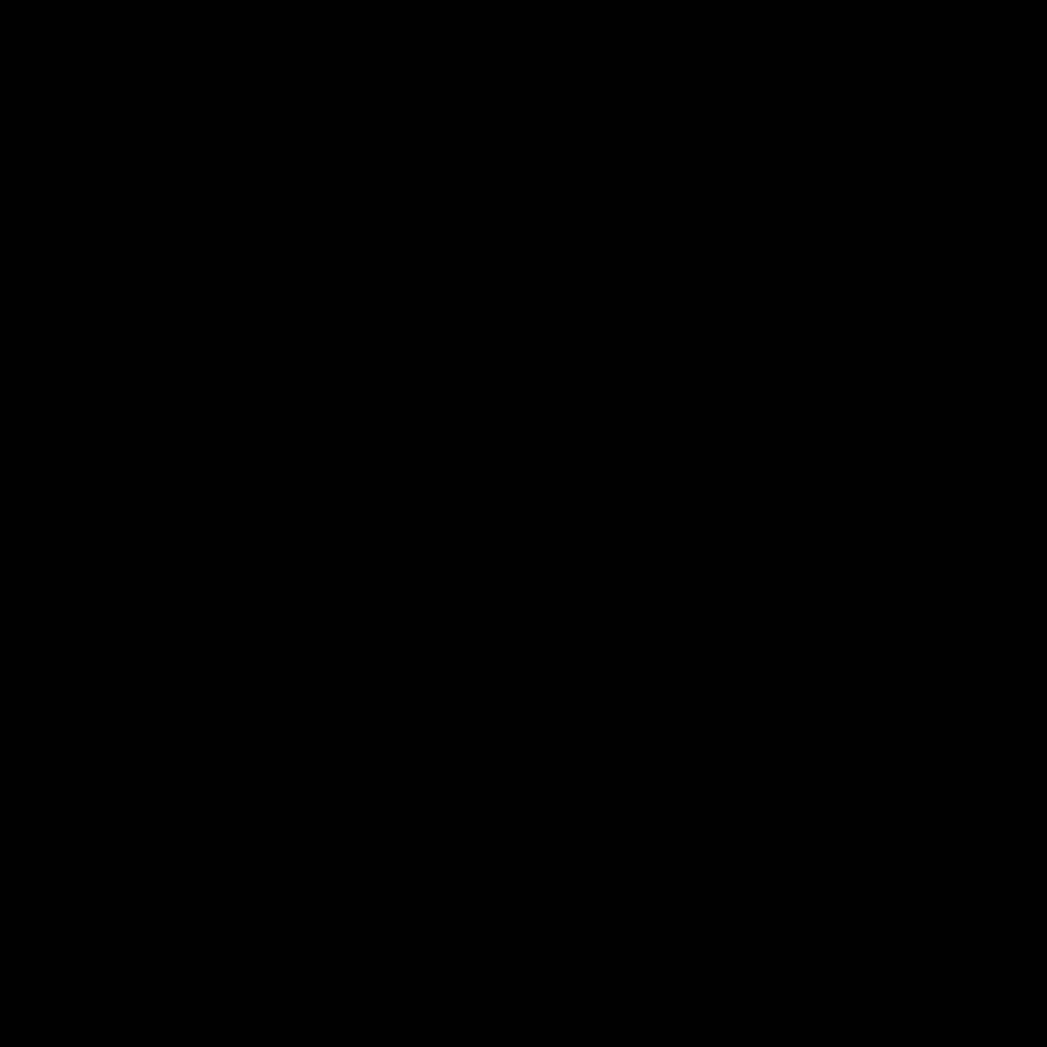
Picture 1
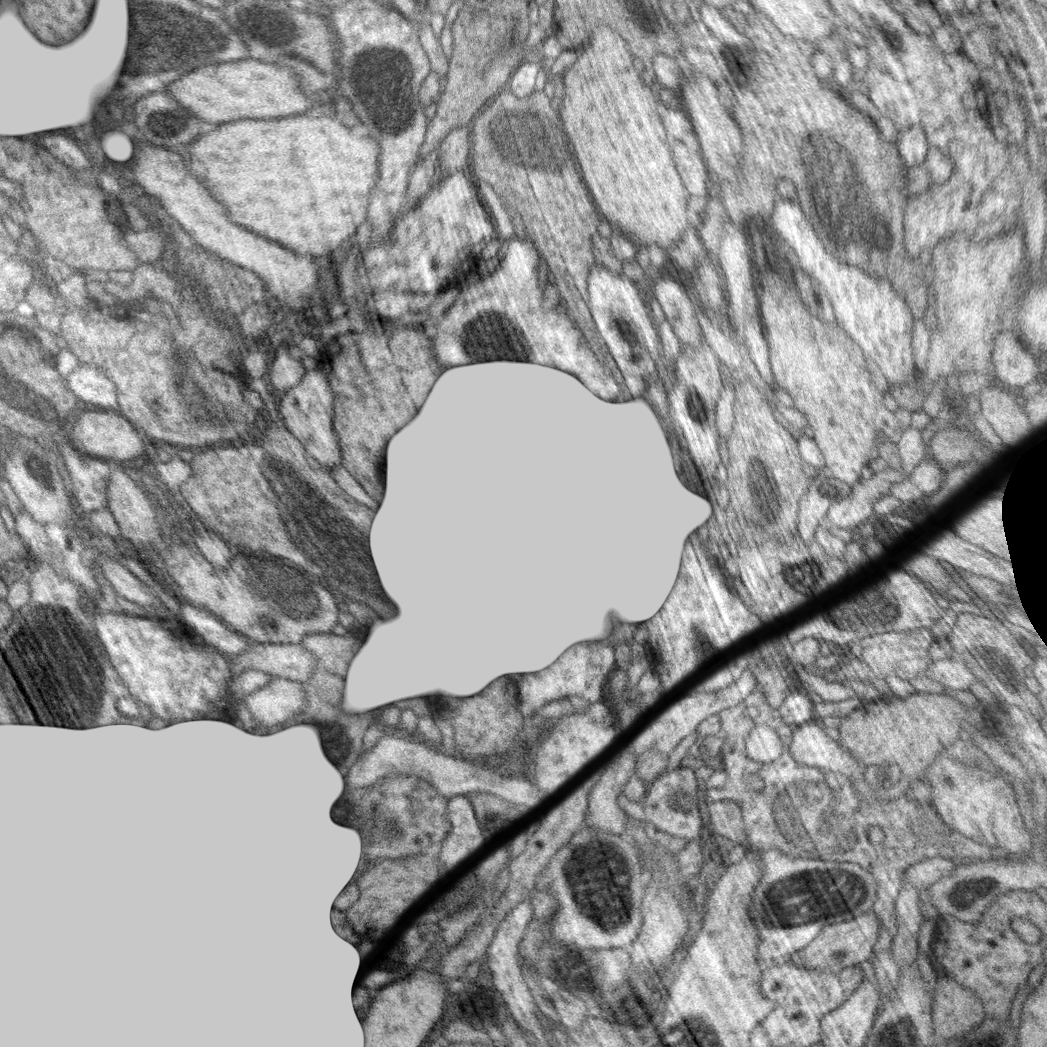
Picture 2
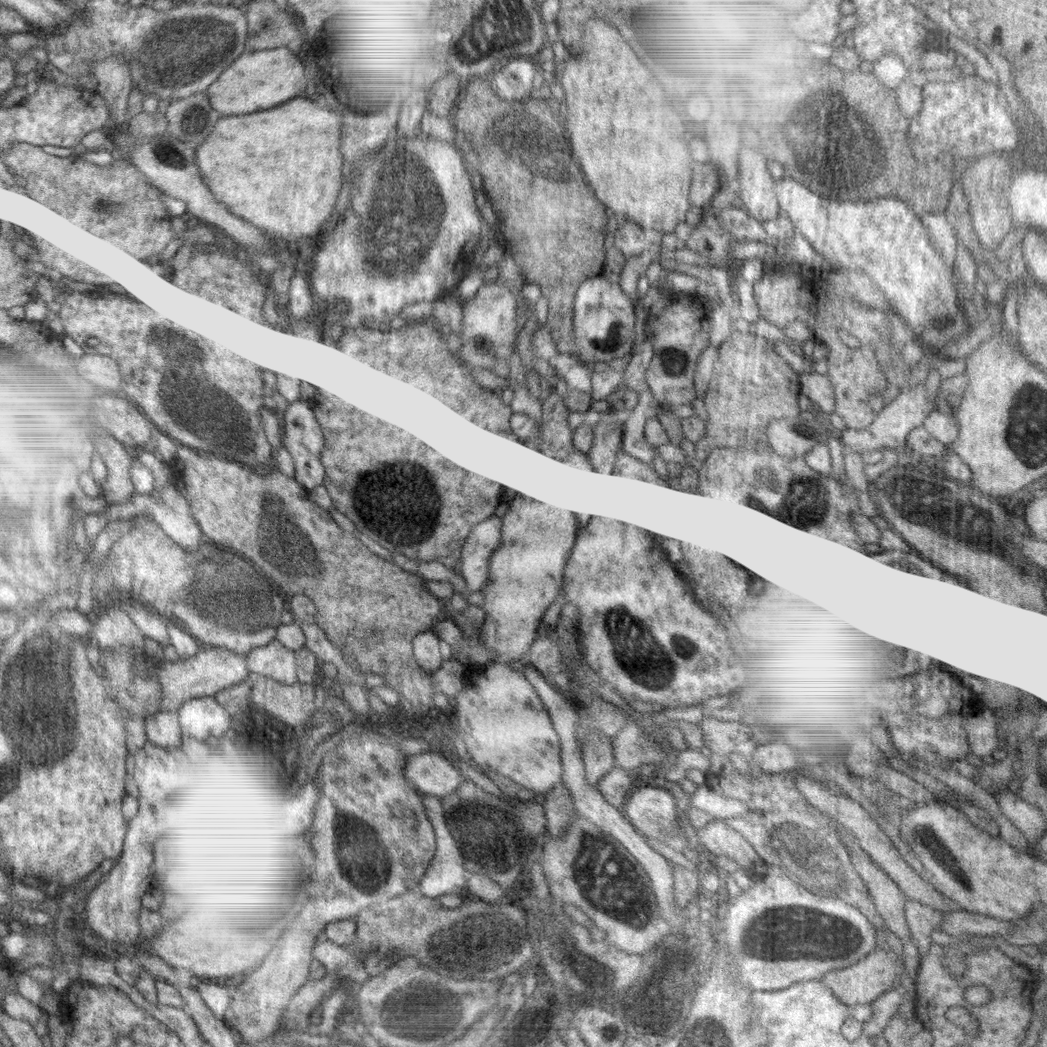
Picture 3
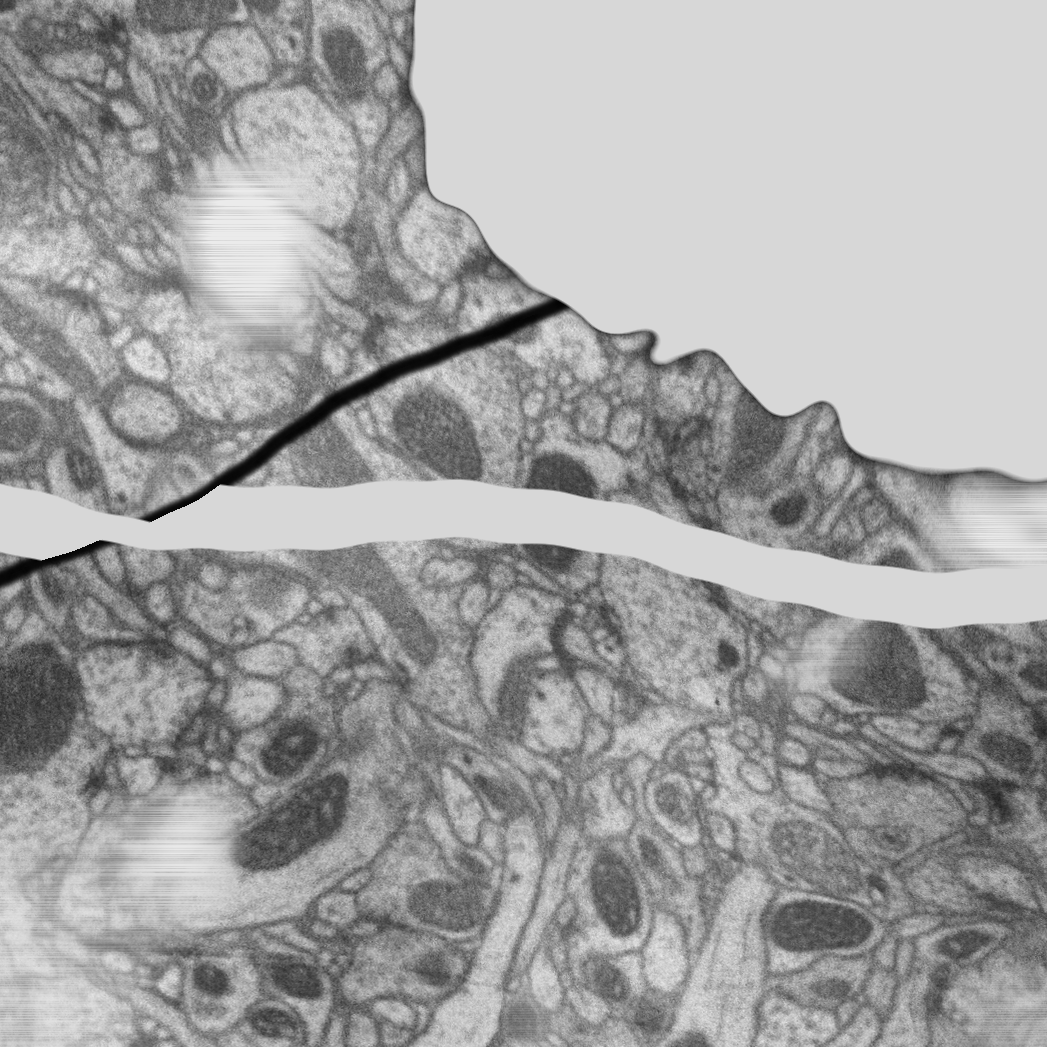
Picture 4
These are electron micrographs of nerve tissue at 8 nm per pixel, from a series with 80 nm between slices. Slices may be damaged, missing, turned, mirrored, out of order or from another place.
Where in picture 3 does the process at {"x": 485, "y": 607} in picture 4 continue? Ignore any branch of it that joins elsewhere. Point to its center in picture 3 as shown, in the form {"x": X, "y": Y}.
{"x": 426, "y": 646}

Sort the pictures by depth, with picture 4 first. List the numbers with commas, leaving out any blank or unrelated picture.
4, 2, 3

